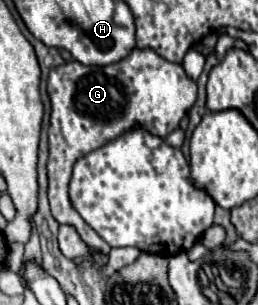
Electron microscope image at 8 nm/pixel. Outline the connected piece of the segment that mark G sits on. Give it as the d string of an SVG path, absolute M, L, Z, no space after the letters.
M134 47L128 57L112 65L96 67L70 61L54 67L48 77L48 95L52 101L48 133L48 199L52 215L58 223L74 225L88 247L108 253L110 245L90 225L86 225L68 197L68 183L74 163L134 127L144 127L152 135L164 139L168 133L178 129L180 119L194 105L196 83L184 73L180 63L164 61L164 57L160 57L154 49Z

